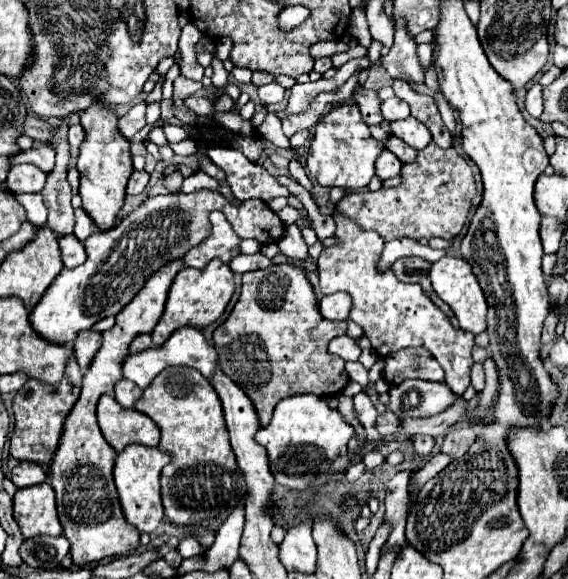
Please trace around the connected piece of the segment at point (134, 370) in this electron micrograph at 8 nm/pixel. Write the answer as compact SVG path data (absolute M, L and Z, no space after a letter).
M184 327L178 329L176 333L172 333L172 337L162 345L162 347L154 347L148 351L138 351L138 353L130 353L124 357L122 361L122 375L130 381L134 381L140 389L146 389L150 385L150 381L166 367L172 365L184 365L184 367L194 367L198 369L204 377L210 377L214 367L218 363L218 355L216 349L204 339L202 331L196 327Z

